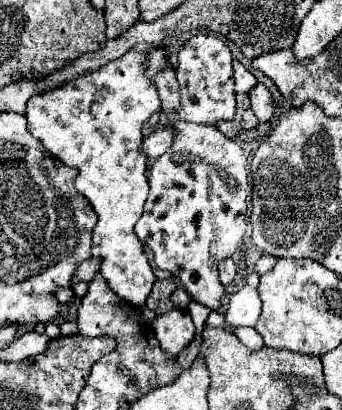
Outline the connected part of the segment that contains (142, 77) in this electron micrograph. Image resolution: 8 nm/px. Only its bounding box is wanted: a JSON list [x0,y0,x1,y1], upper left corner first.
[26,47,172,305]

